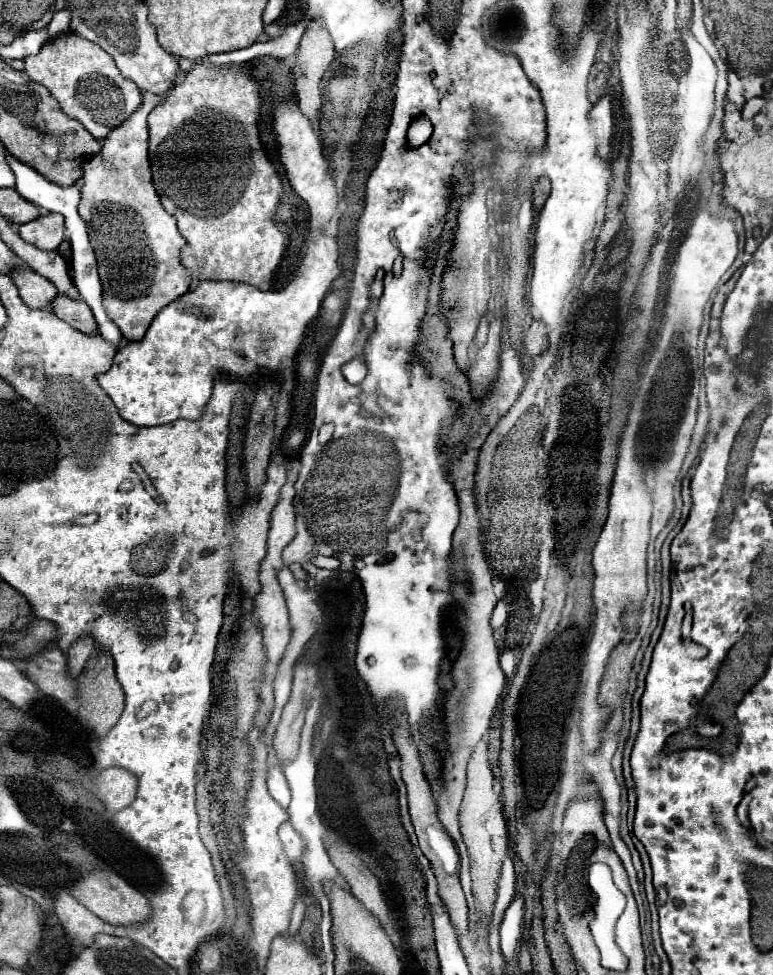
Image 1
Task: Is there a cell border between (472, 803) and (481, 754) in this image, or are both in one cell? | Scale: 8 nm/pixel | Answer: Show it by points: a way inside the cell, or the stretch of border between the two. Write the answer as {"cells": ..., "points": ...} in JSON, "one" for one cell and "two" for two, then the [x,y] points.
{"cells":"one","points":[[480,779]]}

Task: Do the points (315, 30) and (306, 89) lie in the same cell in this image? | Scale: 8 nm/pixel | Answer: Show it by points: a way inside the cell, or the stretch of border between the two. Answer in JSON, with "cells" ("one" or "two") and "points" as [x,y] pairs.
{"cells":"one","points":[[309,85]]}

